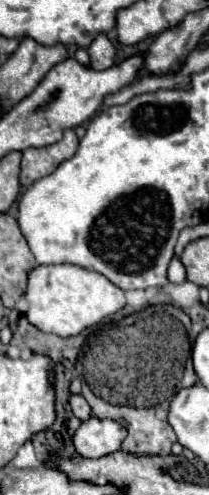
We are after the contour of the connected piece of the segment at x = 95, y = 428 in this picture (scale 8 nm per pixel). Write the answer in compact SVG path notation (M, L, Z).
M91 417L89 421L81 423L81 427L73 435L77 453L91 459L99 459L119 451L123 439L125 439L125 427L121 423L99 417Z

